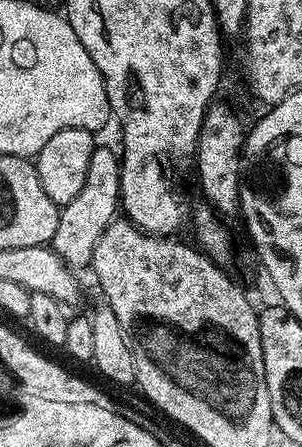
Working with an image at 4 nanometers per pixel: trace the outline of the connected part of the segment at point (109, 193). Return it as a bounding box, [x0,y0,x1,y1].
[52,148,120,266]

